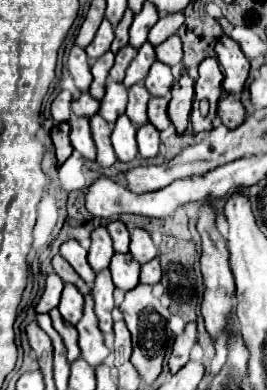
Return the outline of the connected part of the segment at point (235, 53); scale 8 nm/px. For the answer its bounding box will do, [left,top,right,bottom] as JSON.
[215,36,249,94]

